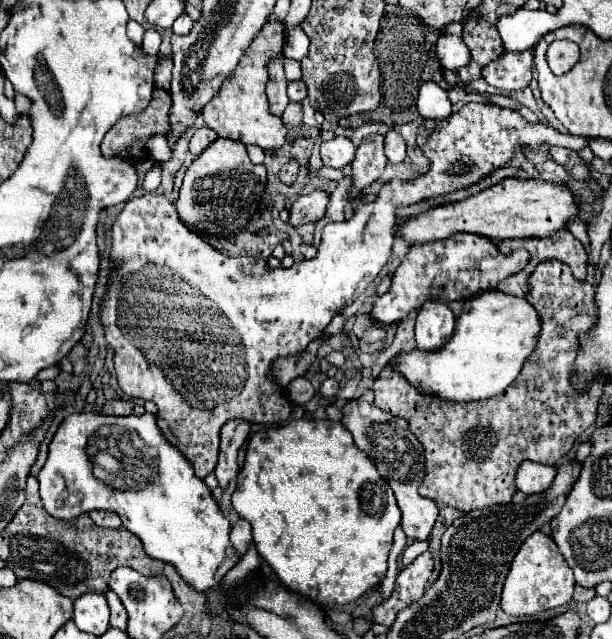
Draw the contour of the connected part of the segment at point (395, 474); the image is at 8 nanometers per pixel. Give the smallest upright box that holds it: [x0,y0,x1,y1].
[341,390,437,540]

